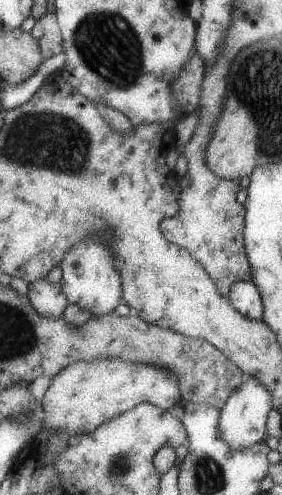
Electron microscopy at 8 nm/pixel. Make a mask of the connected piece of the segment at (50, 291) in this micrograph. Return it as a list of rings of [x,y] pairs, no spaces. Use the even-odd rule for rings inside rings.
[[[45,279],[31,284],[28,293],[35,309],[49,319],[59,319],[70,304],[68,297],[63,293],[60,283],[53,284]]]

